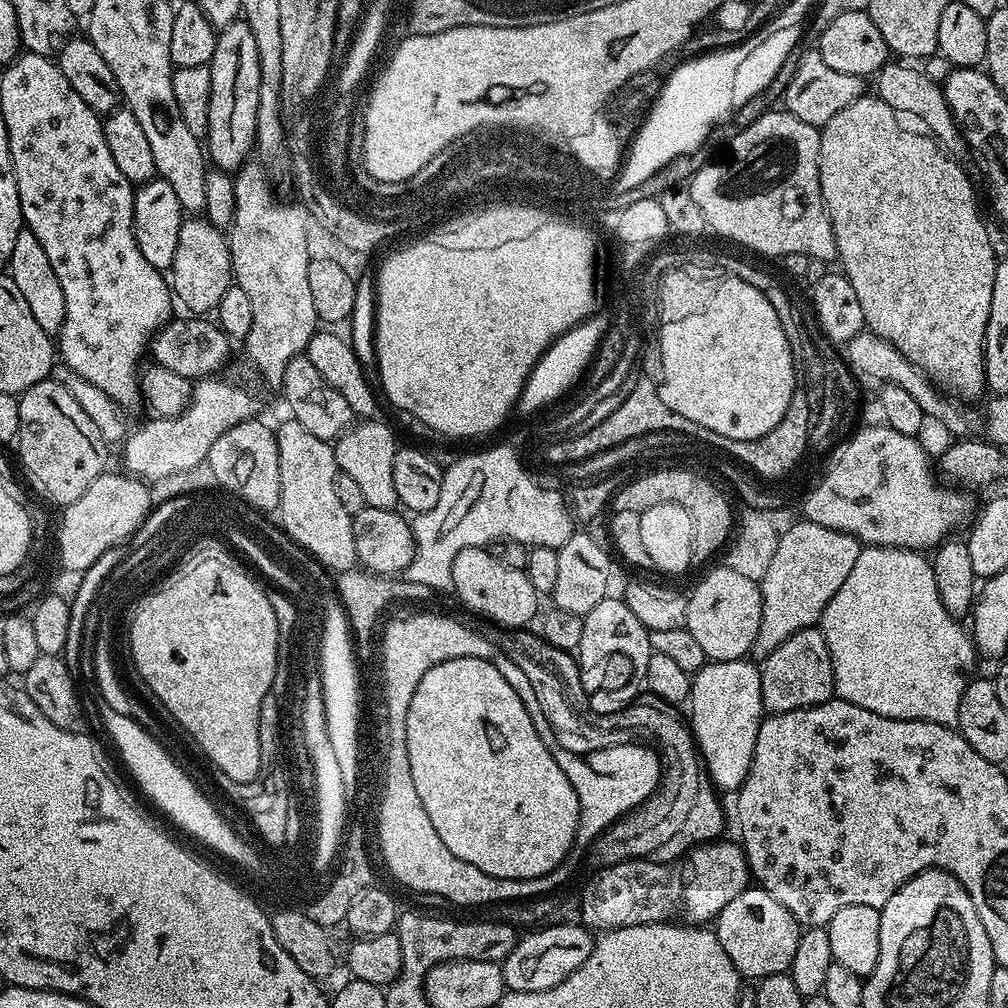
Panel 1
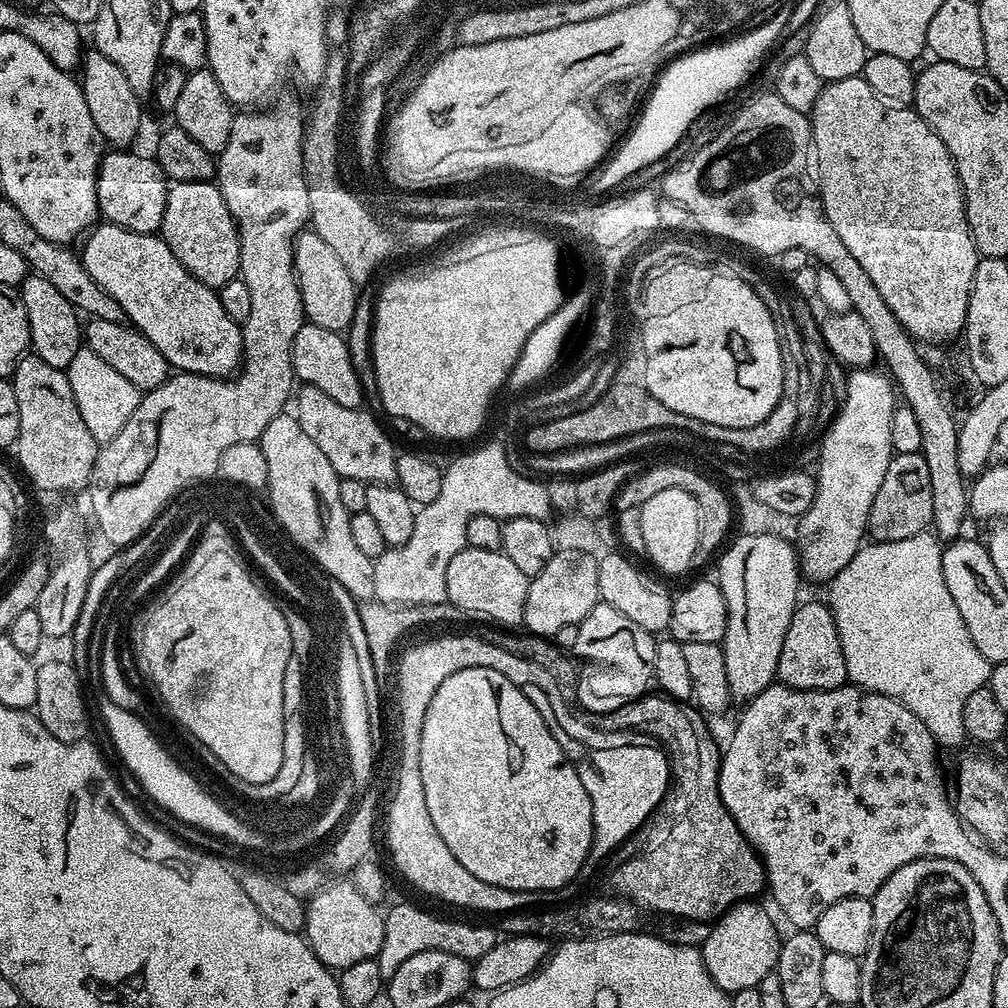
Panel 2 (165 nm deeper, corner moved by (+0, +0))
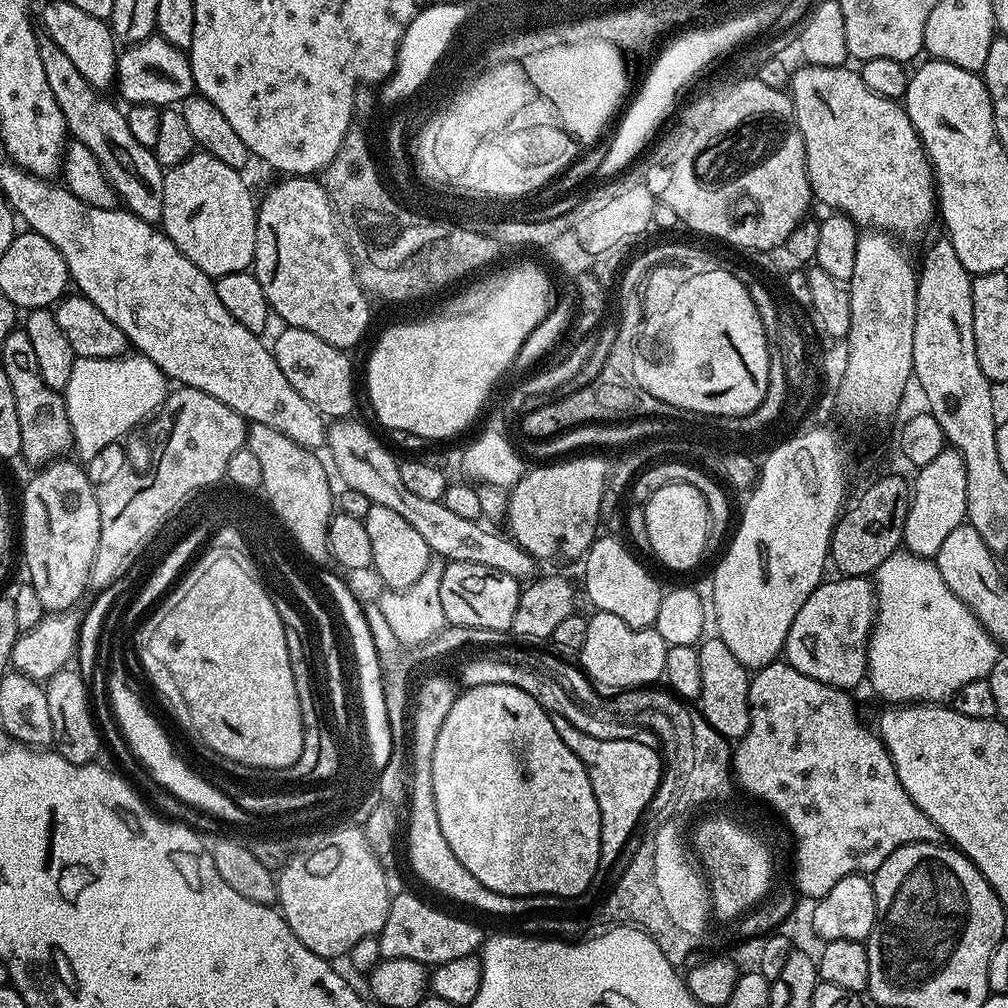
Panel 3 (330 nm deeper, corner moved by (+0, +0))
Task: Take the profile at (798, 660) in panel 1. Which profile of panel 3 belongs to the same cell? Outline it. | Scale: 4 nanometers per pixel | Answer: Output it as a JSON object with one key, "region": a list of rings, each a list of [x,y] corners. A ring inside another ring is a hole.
{"region":[[[840,576],[835,579],[825,579],[814,594],[806,598],[802,610],[798,610],[794,623],[790,625],[790,634],[786,634],[782,656],[790,666],[794,666],[794,670],[798,670],[798,674],[806,674],[806,678],[814,678],[826,686],[853,690],[860,683],[863,685],[868,675],[868,639],[876,621],[876,594],[869,577]]]}

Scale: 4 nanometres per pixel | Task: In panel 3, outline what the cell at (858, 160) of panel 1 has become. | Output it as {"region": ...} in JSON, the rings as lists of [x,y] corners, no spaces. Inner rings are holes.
{"region":[[[804,64],[790,76],[790,99],[806,146],[808,181],[813,197],[828,210],[843,212],[864,230],[886,232],[897,238],[924,232],[938,216],[938,197],[928,151],[914,130],[903,103],[882,98],[862,82],[859,71],[845,66]]]}

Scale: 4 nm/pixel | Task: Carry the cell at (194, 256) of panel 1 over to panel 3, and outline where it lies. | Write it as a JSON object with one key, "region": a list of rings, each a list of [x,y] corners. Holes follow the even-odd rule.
{"region":[[[203,150],[193,152],[190,158],[186,158],[186,162],[167,169],[164,174],[164,185],[162,186],[162,214],[158,221],[159,227],[170,238],[170,242],[174,242],[174,246],[178,246],[178,250],[182,250],[182,254],[186,254],[186,258],[190,258],[190,262],[194,262],[194,266],[198,266],[198,270],[202,270],[206,275],[213,278],[225,276],[226,274],[246,272],[249,271],[252,266],[254,242],[256,241],[256,209],[258,207],[258,200],[255,195],[252,197],[252,192],[248,189],[247,182],[240,176],[243,176],[241,169],[226,166],[226,162],[221,162],[219,158],[214,158],[209,152]]]}

